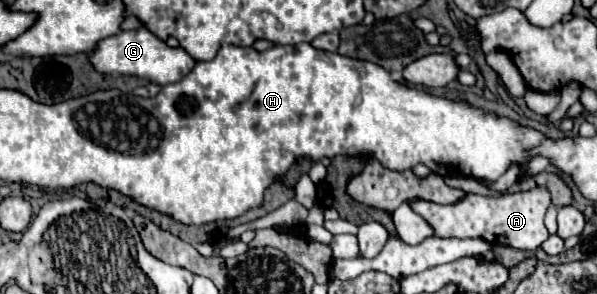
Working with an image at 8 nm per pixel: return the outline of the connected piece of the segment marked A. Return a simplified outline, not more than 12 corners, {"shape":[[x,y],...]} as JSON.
{"shape":[[542,187],[454,205],[412,201],[438,237],[538,249]]}

